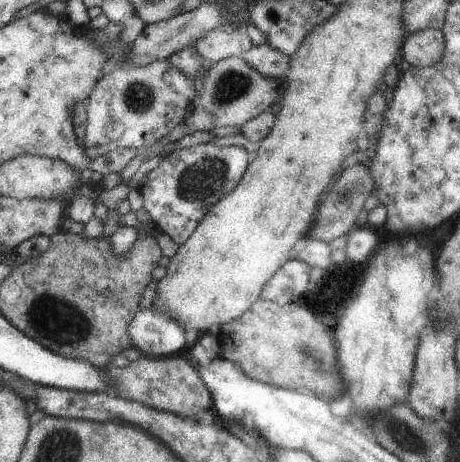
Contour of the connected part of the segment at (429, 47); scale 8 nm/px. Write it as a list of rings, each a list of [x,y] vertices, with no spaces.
[[[423,29],[405,36],[400,54],[410,66],[423,68],[435,64],[443,50],[444,34],[440,29]]]

